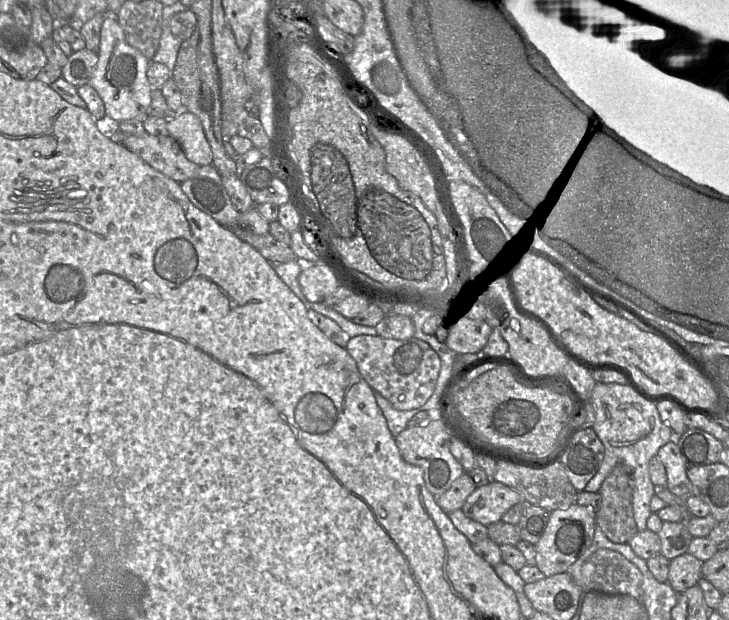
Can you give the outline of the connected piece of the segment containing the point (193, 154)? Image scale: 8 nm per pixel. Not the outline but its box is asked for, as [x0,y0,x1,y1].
[167,109,212,166]

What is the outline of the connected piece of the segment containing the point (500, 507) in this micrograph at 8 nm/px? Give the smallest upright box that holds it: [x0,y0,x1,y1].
[461,481,522,526]

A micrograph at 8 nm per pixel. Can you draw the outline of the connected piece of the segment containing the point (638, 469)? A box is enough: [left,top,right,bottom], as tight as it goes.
[584,383,674,532]

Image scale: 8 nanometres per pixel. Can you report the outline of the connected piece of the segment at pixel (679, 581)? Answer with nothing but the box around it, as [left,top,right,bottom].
[667,553,702,594]

